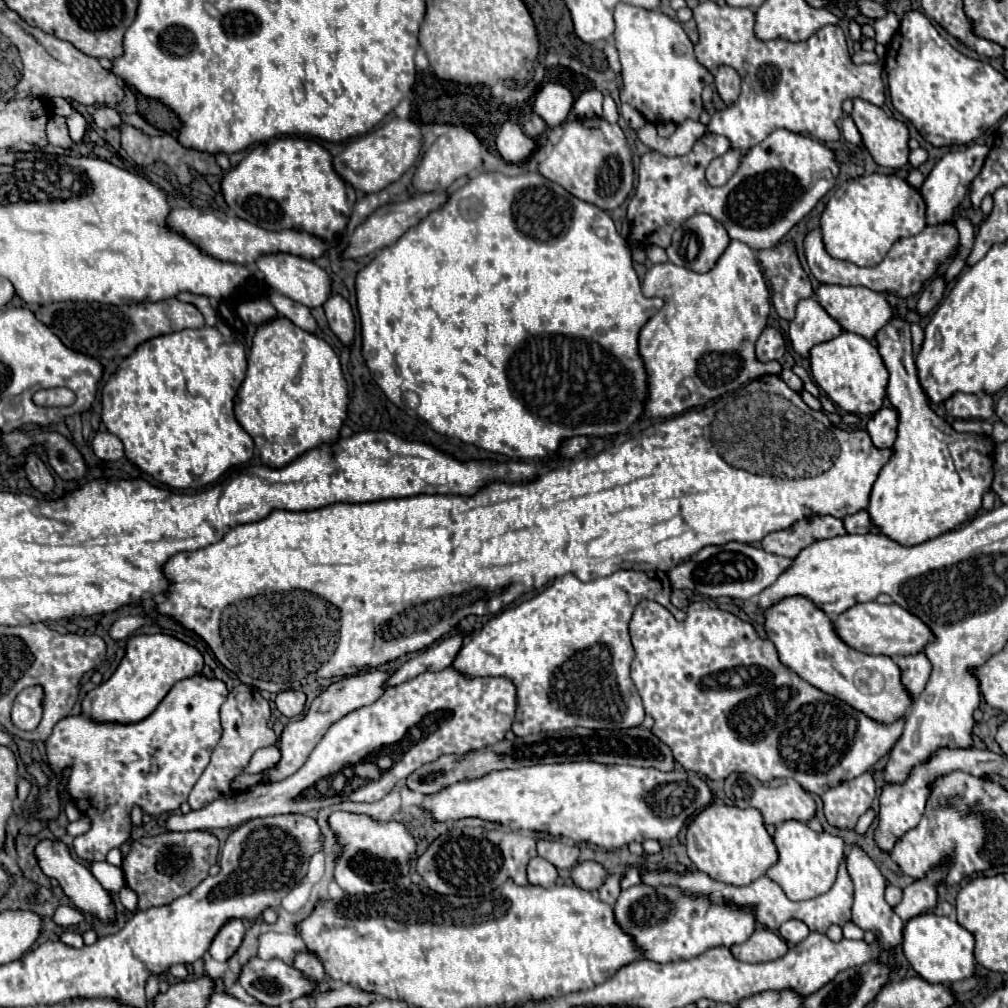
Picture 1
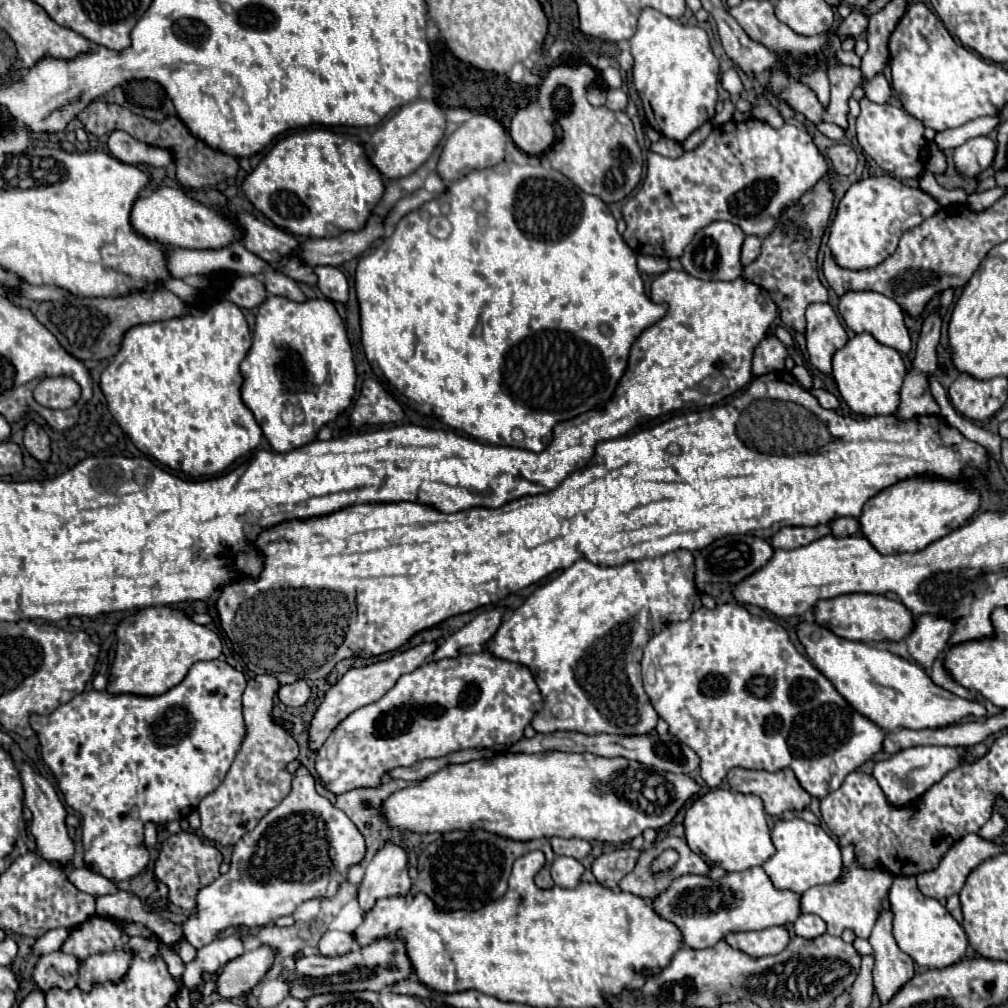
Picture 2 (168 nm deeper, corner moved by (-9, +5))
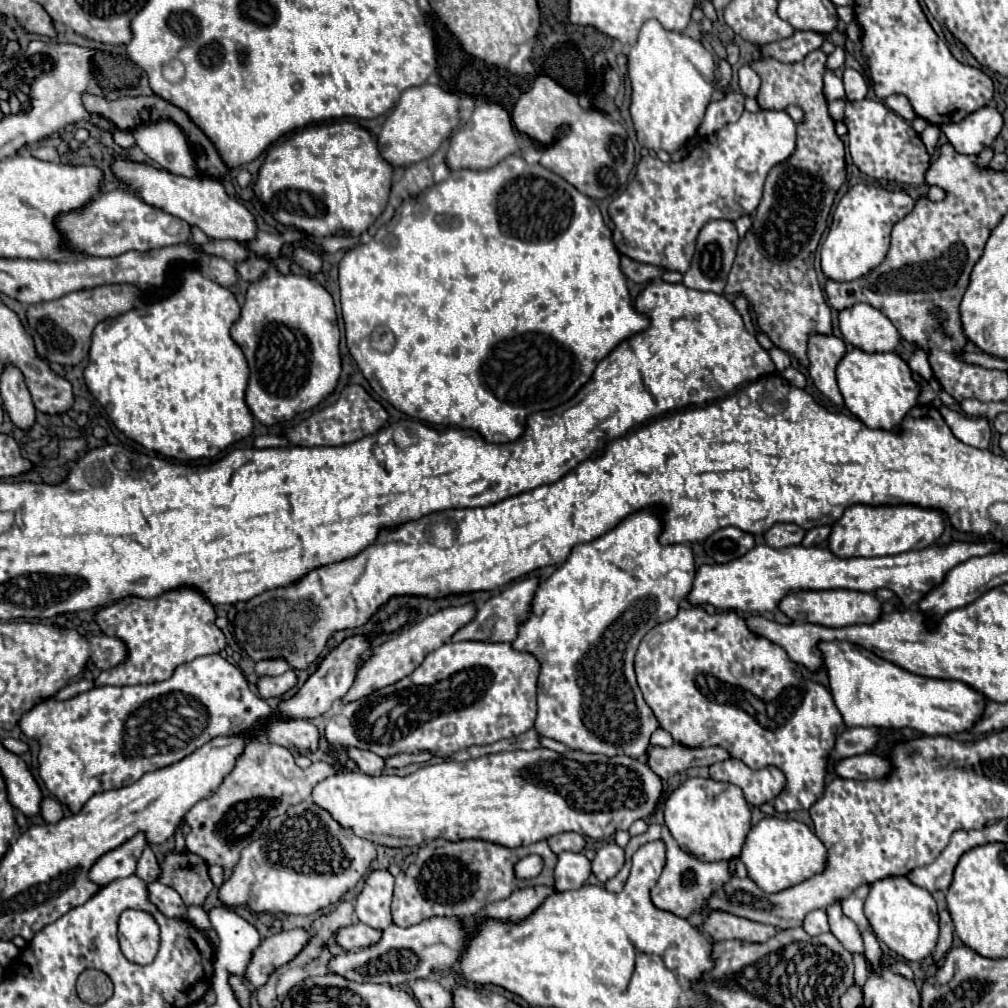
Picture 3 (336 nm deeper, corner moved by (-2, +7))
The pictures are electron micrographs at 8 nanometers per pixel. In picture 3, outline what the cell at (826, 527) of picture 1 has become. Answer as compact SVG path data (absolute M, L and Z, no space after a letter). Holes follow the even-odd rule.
M775 524L765 532L765 542L771 548L787 548L793 544L801 544L805 538L805 530L797 524Z

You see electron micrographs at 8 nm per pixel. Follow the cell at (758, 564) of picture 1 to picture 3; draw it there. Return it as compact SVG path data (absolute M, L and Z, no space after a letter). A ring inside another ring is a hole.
M721 528L713 532L705 542L703 550L715 564L727 564L735 558L745 556L755 546L755 540L751 534L739 530L739 528Z

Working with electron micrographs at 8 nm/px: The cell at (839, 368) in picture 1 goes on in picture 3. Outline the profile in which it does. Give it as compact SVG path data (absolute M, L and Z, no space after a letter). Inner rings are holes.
M849 350L837 364L837 382L845 406L869 428L895 428L903 416L917 404L917 384L911 378L911 368L895 352L865 352Z

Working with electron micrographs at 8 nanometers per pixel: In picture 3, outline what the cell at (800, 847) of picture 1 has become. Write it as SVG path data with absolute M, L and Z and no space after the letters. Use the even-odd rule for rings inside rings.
M765 816L757 826L749 830L739 858L745 862L749 878L767 894L791 888L811 878L813 874L819 874L827 866L827 850L815 832L809 830L809 826L777 816Z

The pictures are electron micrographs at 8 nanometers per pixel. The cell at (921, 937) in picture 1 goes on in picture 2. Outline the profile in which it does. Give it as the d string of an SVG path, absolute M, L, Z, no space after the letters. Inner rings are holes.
M914 876L894 878L888 902L894 914L892 934L900 950L906 952L916 964L926 968L946 968L964 956L968 948L966 932L938 900L928 898L918 890Z

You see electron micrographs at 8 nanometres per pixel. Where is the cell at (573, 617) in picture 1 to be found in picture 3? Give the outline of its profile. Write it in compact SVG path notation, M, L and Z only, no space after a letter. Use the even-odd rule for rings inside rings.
M655 508L635 512L597 540L577 544L567 562L537 588L531 602L531 616L519 626L511 646L519 652L529 652L541 666L537 682L539 710L535 718L535 730L541 736L563 742L573 750L605 756L625 754L639 758L647 752L649 736L659 728L659 722L635 682L633 658L639 642L653 626L677 616L679 600L687 598L695 578L691 546L663 546L657 540L659 534L661 520Z

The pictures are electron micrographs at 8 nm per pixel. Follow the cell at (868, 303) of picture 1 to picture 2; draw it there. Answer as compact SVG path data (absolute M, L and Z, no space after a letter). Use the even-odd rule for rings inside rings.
M848 292L840 298L838 310L840 310L846 326L850 330L854 330L856 334L868 332L884 346L890 346L902 354L910 352L910 336L904 326L904 314L894 300L890 300L878 292Z

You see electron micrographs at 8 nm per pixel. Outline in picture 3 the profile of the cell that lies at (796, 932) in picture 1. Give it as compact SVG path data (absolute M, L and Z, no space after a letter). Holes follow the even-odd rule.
M813 910L805 916L803 920L803 930L809 936L819 936L823 932L829 932L829 924L827 924L827 914L825 910Z

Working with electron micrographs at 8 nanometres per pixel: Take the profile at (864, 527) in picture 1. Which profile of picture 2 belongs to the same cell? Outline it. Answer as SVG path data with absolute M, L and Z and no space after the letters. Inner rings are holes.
M836 518L830 522L830 534L836 538L856 536L860 532L860 522L856 518Z

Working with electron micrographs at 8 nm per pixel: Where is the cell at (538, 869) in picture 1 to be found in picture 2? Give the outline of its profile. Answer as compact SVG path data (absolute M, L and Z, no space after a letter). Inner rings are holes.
M556 856L556 860L552 862L552 880L560 888L578 886L582 874L584 874L584 866L576 858Z

